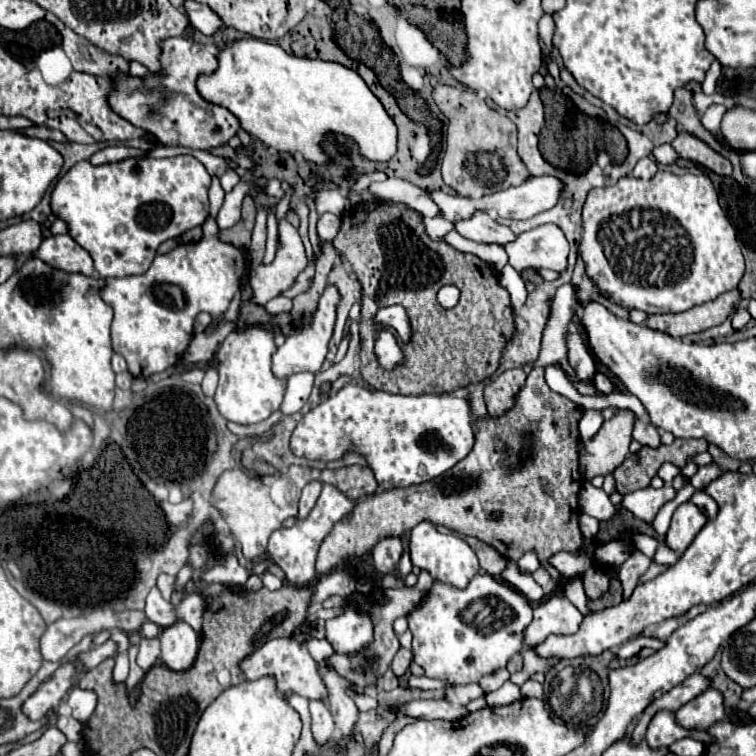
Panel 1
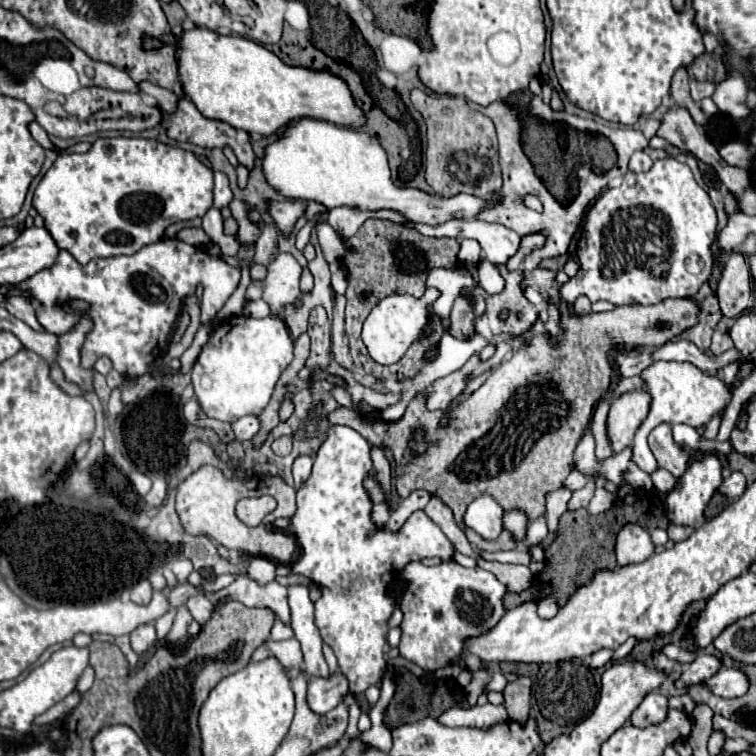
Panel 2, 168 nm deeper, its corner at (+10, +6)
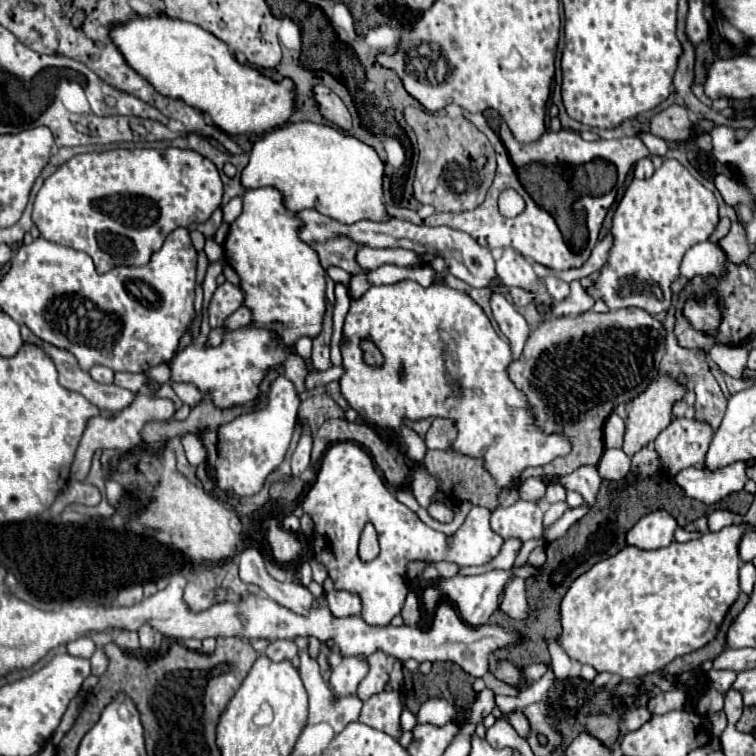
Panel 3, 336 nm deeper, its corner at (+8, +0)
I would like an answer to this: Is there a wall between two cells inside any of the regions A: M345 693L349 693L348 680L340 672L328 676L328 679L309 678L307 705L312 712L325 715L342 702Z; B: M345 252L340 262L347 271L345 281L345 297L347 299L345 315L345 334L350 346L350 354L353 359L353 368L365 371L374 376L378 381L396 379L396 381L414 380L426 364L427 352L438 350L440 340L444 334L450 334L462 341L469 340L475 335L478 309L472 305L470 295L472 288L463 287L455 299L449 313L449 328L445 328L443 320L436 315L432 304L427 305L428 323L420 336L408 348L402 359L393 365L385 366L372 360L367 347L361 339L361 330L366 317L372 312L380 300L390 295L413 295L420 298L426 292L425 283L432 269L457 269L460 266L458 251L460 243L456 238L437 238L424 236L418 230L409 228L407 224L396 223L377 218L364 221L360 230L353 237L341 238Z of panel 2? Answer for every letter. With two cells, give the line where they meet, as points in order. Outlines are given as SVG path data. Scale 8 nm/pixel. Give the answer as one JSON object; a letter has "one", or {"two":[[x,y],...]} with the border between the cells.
{"A":"one","B":"one"}

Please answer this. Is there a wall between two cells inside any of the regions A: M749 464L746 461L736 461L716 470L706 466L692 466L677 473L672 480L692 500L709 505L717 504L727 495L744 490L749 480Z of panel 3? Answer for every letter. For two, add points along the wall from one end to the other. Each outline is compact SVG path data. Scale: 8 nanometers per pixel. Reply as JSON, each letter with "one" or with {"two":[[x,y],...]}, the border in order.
{"A":"one"}

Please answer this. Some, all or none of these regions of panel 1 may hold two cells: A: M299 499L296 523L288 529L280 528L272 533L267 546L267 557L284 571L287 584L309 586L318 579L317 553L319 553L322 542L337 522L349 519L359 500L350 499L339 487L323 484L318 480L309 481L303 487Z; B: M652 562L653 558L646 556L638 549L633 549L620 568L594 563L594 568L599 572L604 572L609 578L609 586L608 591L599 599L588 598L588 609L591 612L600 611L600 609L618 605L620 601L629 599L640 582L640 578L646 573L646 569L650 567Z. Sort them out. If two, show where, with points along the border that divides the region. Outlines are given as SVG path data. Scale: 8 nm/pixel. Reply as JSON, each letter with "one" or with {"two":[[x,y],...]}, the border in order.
{"A":{"two":[[323,484],[308,514],[303,518],[297,518]]},"B":{"two":[[619,568],[617,576],[622,587],[623,599]]}}

